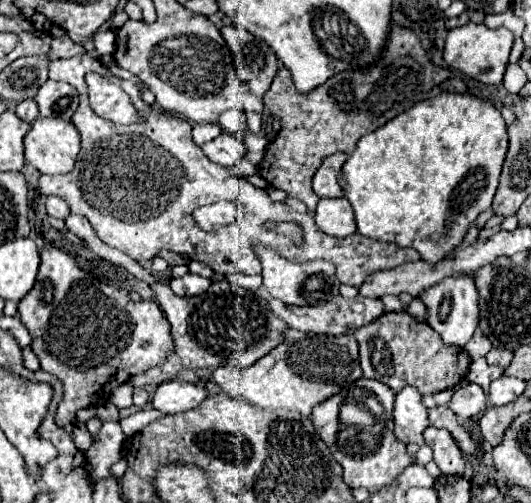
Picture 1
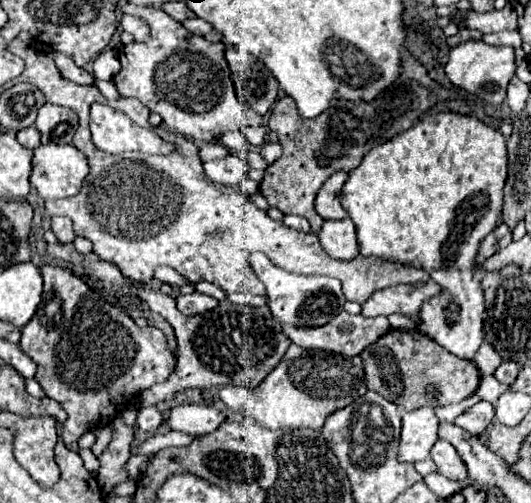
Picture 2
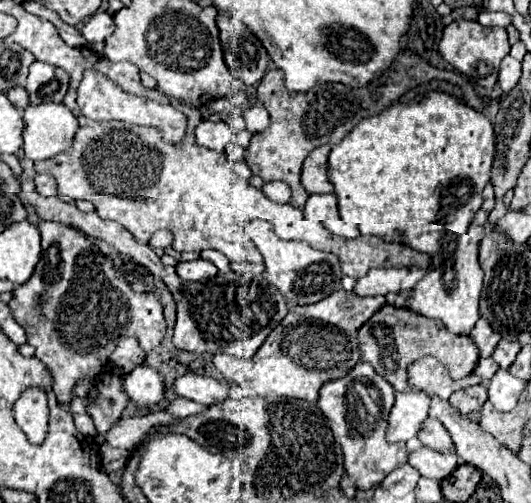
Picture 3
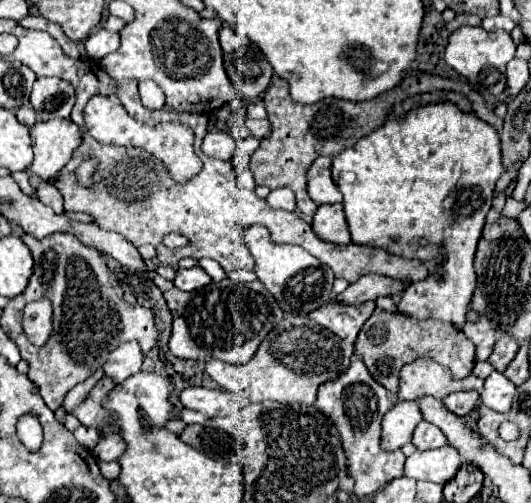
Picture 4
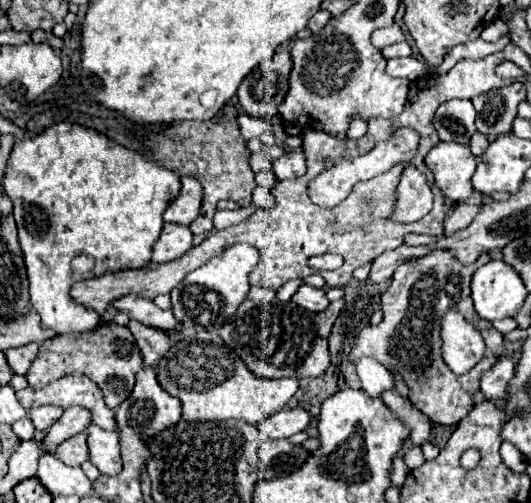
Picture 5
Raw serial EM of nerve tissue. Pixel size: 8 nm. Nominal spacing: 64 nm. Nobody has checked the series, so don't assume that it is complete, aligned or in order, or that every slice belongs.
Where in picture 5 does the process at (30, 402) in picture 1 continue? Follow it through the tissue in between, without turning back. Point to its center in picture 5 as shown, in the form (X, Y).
(470, 459)

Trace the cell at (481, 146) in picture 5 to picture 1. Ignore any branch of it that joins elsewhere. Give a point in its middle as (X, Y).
(27, 110)

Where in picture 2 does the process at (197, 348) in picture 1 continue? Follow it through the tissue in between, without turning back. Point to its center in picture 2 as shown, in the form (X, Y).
(232, 346)

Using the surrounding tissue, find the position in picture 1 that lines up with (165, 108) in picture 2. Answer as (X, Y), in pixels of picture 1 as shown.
(162, 86)

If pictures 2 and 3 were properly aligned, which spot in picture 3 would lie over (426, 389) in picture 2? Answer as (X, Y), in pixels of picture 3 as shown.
(422, 368)

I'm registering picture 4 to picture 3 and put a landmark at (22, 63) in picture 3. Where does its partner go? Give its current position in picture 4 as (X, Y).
(28, 80)

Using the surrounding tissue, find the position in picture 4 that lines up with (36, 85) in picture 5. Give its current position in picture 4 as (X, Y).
(471, 69)

